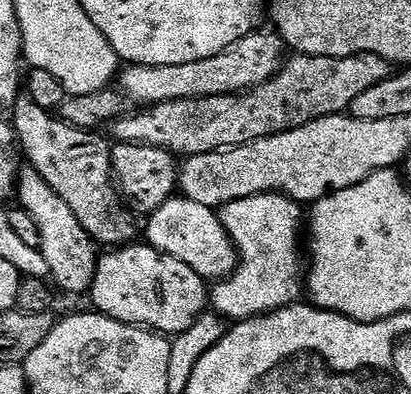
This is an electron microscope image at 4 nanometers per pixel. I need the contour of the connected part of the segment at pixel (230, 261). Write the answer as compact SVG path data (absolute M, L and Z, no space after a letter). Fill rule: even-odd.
M181 196L170 198L144 222L144 238L154 249L168 256L176 256L180 264L188 264L192 272L207 280L229 278L238 267L238 249L228 236L221 217L215 207L196 204L196 200L188 200Z

